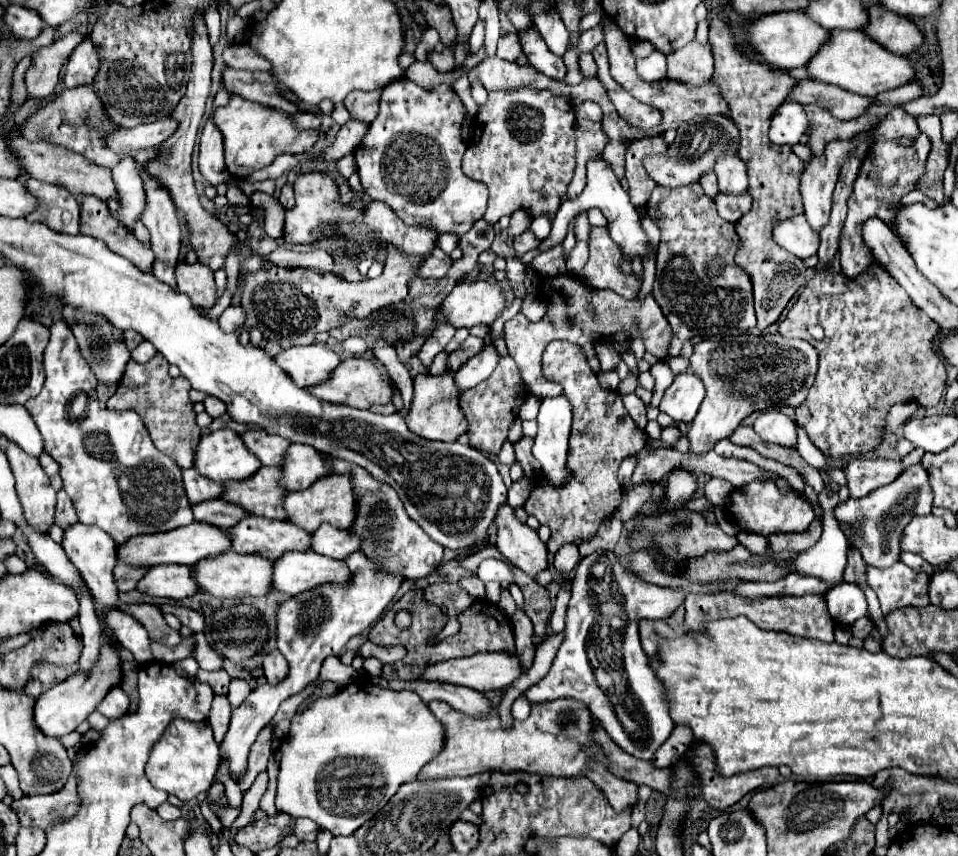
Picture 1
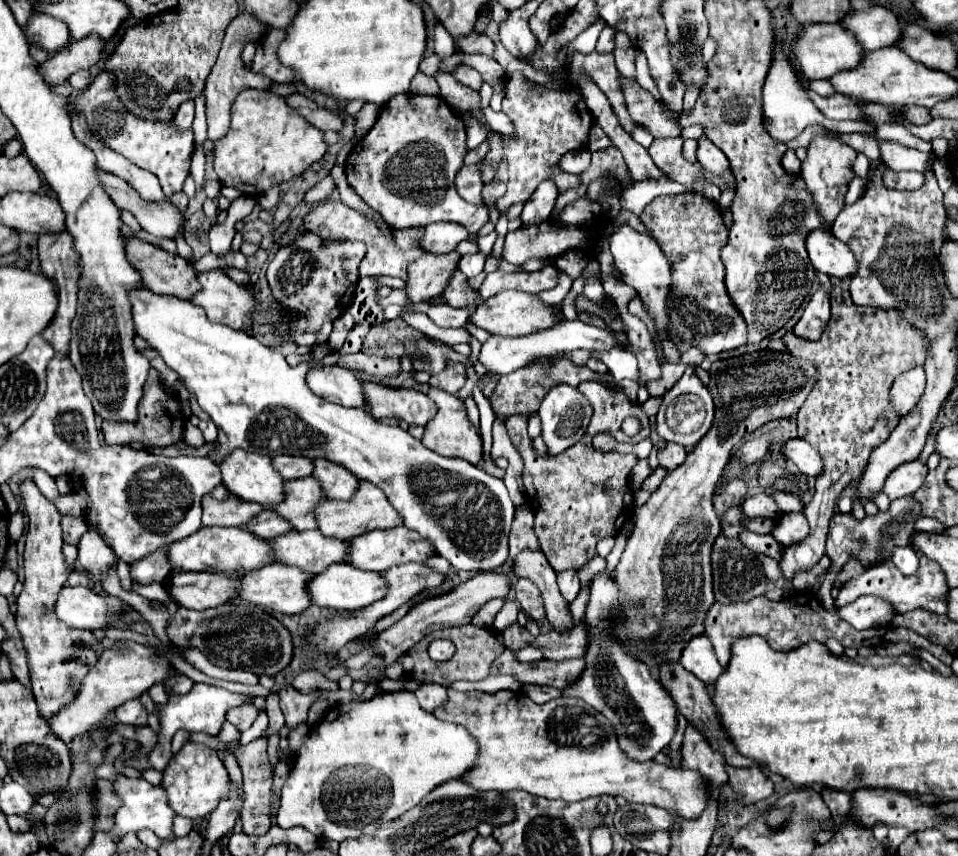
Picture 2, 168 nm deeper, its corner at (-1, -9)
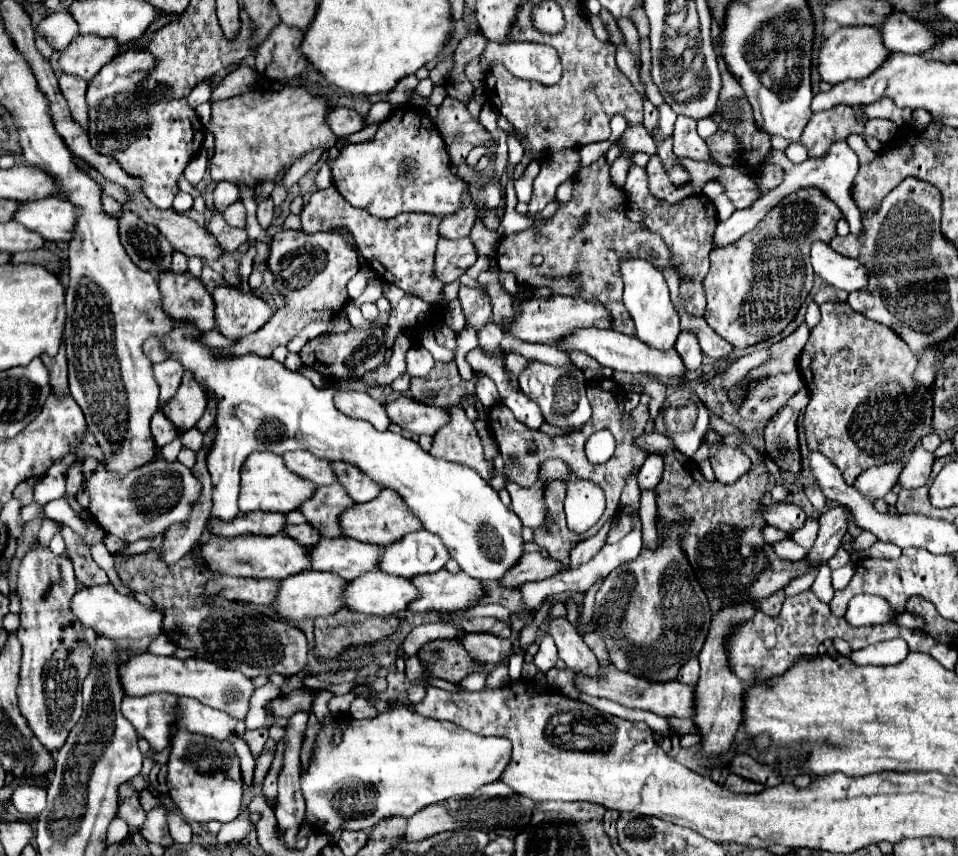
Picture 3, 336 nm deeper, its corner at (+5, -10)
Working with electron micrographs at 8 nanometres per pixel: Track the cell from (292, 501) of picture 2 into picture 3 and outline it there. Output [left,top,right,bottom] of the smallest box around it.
[300,482,354,538]

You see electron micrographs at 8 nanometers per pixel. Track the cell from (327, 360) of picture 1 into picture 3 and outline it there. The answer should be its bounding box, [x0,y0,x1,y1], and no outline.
[334,390,390,432]

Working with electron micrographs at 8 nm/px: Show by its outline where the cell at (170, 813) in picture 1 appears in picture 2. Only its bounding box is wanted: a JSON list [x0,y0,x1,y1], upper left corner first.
[174,815,192,837]

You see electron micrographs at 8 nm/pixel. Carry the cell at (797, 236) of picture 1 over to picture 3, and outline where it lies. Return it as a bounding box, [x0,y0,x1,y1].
[812,242,868,292]

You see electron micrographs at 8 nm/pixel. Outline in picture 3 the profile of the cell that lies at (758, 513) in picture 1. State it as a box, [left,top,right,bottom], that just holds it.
[790,518,820,550]

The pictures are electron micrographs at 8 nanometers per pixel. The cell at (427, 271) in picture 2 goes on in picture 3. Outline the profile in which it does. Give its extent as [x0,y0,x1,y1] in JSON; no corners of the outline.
[436,236,478,284]

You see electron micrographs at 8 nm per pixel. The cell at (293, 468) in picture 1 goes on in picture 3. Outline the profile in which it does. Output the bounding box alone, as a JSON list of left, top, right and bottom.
[332,462,384,502]

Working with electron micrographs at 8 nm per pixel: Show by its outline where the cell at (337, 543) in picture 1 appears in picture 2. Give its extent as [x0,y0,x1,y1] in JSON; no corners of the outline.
[346,525,434,571]

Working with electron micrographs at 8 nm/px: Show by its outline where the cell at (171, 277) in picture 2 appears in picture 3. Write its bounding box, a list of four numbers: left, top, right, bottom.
[160,272,216,332]

